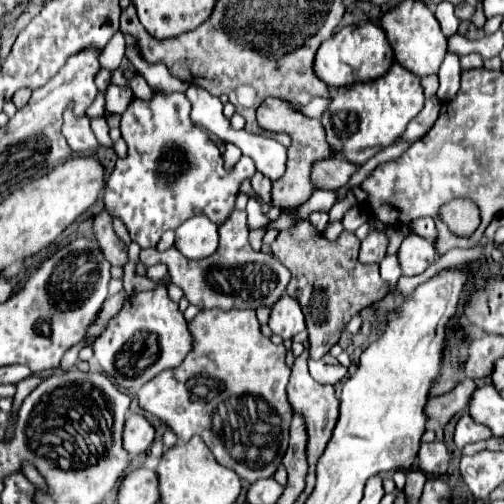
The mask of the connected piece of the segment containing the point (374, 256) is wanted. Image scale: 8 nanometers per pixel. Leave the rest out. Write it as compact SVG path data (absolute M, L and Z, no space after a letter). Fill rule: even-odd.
M382 231L370 233L360 245L360 261L362 263L380 263L386 255L386 247L388 247L388 239Z

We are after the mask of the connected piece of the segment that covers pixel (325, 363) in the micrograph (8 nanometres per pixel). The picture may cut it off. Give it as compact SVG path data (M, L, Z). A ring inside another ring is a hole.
M330 353L324 355L322 359L314 361L314 359L308 359L308 367L310 367L310 375L318 381L318 383L324 383L324 385L336 385L338 381L342 381L342 377L346 375L346 367L342 367L338 363L336 357L332 357Z

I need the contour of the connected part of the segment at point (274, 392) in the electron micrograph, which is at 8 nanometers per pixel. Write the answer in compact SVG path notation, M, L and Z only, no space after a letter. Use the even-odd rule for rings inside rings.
M254 309L200 311L188 323L188 329L198 329L198 339L192 341L192 351L186 355L182 365L162 371L158 377L140 387L140 407L162 419L178 435L178 443L186 443L192 435L200 435L208 449L218 457L218 461L234 467L240 479L254 483L264 477L272 477L280 467L280 459L288 447L288 427L294 415L286 397L286 385L290 377L290 367L284 363L286 347L274 345L268 337L262 335ZM222 413L234 413L234 441L230 441L226 435L228 423L224 423Z

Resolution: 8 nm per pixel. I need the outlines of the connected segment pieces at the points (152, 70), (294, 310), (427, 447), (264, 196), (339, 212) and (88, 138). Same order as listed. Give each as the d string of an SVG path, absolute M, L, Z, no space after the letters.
M128 45L126 47L126 57L130 57L130 61L134 63L136 71L148 81L148 85L154 89L154 91L160 91L160 93L174 93L174 91L180 91L184 93L188 89L188 85L176 77L172 77L168 73L168 69L164 65L150 65L146 63L138 49L134 45Z
M282 295L272 305L268 325L270 325L272 333L280 335L282 339L292 339L296 333L304 331L306 323L304 323L304 313L302 313L298 301L290 295Z
M440 441L420 443L418 467L420 467L424 473L442 475L442 473L448 471L448 463L450 463L450 455L448 455L444 443L440 443Z
M258 171L254 173L254 177L250 181L252 181L252 187L254 187L254 195L260 197L262 201L270 203L270 187L272 187L272 181L266 175L258 173Z
M348 193L344 201L338 201L338 203L336 203L336 205L334 205L334 207L328 211L328 215L330 215L330 223L340 221L340 219L344 217L344 213L346 213L350 207L354 207L354 205L356 205L354 195L352 195L352 193Z
M68 105L66 113L64 113L62 133L64 133L70 149L76 153L92 153L98 147L98 141L90 129L90 117L74 115L72 105Z

